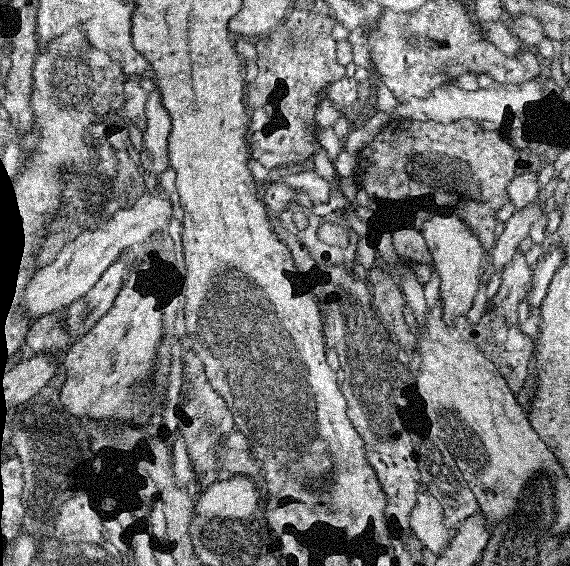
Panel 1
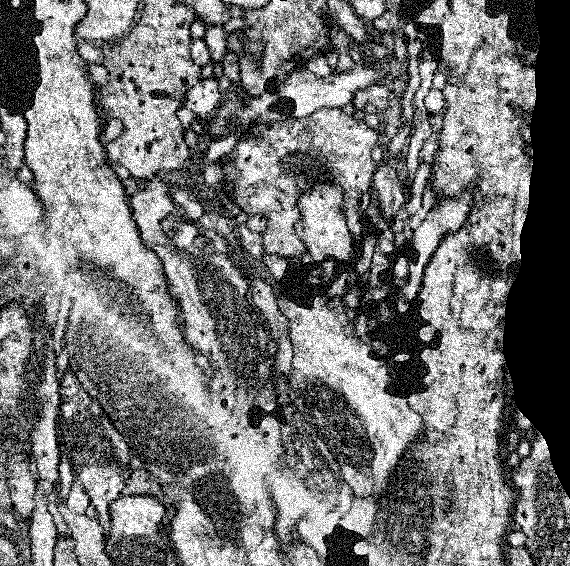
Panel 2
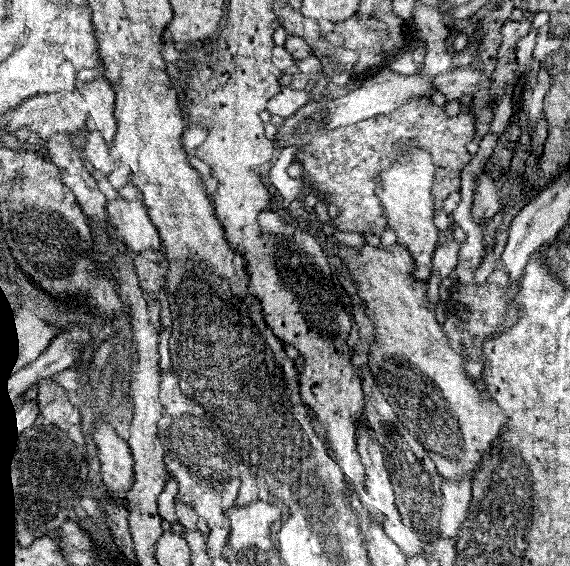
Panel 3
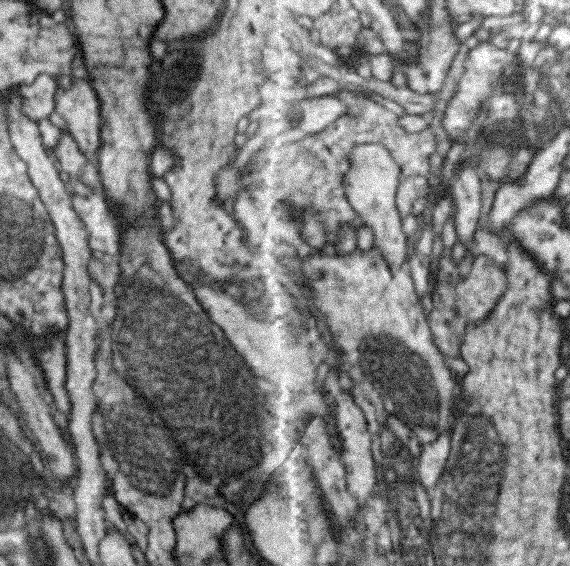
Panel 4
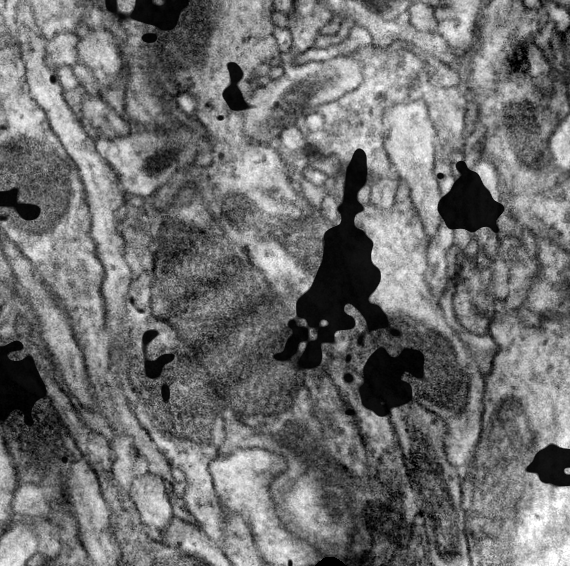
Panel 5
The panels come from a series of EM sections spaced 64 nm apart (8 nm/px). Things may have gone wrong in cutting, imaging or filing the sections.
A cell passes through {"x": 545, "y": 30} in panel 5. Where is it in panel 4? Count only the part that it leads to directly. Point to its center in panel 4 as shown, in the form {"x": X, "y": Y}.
{"x": 550, "y": 55}

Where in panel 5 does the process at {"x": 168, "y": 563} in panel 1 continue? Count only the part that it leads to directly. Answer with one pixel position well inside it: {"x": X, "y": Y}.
{"x": 149, "y": 492}

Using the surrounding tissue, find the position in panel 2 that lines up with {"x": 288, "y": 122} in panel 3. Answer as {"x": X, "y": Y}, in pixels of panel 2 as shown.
{"x": 204, "y": 120}

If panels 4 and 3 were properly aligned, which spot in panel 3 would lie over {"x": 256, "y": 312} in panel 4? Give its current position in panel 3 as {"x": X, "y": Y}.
{"x": 284, "y": 279}

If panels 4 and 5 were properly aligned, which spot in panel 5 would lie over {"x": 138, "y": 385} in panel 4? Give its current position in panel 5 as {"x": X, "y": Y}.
{"x": 177, "y": 334}

